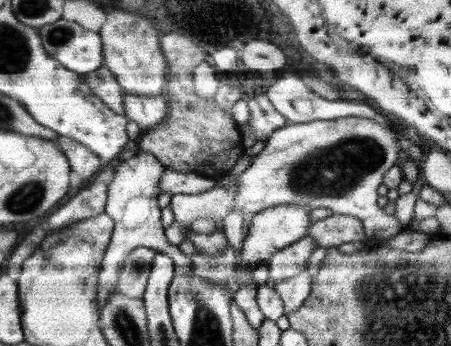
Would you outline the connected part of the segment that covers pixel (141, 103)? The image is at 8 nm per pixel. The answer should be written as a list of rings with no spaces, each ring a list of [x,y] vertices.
[[[124,95],[125,117],[135,121],[142,130],[152,128],[162,123],[168,115],[168,105],[162,96]]]

